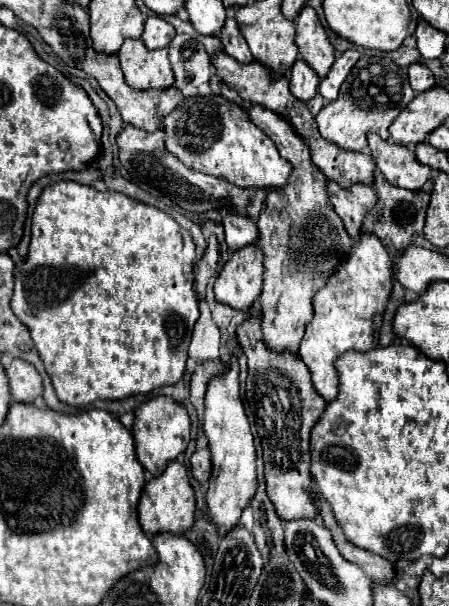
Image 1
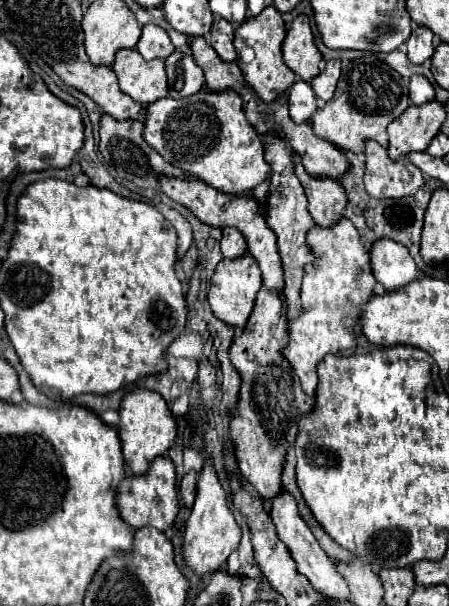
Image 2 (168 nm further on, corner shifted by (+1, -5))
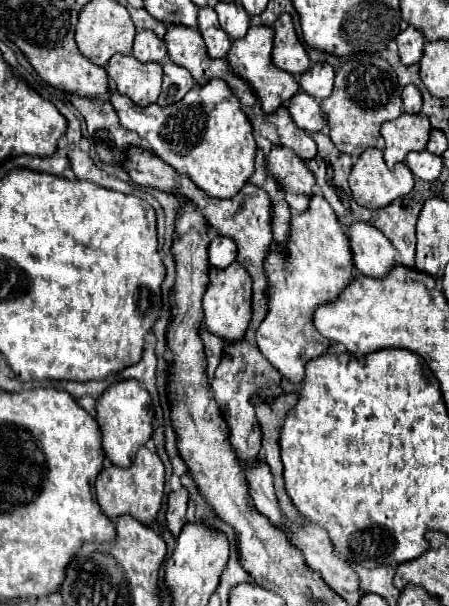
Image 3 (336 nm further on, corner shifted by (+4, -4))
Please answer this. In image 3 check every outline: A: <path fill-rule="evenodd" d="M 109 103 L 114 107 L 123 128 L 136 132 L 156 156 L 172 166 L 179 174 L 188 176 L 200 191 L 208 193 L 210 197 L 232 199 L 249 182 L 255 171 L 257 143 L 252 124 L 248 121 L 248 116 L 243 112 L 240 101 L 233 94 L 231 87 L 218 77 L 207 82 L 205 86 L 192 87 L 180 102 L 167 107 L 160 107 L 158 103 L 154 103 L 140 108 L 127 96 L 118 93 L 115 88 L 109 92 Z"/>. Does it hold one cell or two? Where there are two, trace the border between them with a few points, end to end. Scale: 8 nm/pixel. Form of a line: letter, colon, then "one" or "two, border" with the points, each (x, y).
A: one

